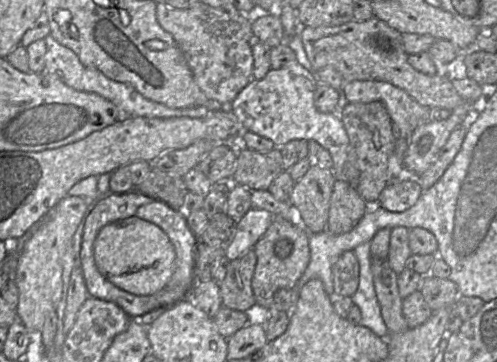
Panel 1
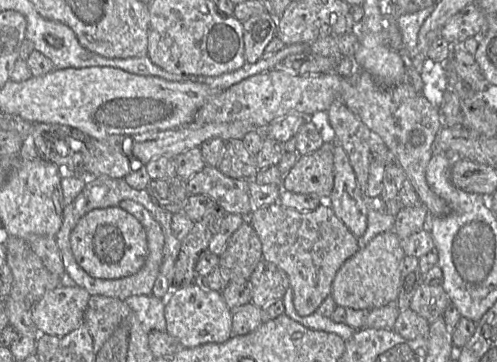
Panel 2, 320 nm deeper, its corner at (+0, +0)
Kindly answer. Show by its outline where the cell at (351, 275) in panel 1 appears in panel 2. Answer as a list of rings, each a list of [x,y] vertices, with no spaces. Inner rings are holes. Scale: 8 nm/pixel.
[[[323,202],[315,210],[299,212],[274,203],[254,209],[248,217],[261,244],[263,259],[279,266],[288,276],[297,313],[308,316],[331,295],[336,273],[358,250],[358,238]]]

